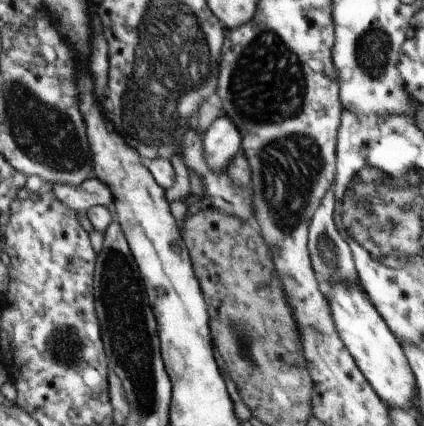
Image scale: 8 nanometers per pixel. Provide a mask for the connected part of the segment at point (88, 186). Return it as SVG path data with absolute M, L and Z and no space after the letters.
M98 178L87 179L80 186L72 184L52 184L40 183L40 189L52 190L54 195L62 204L66 204L68 209L88 211L92 206L101 205L114 214L114 196L112 190L108 190L106 184L102 184Z

